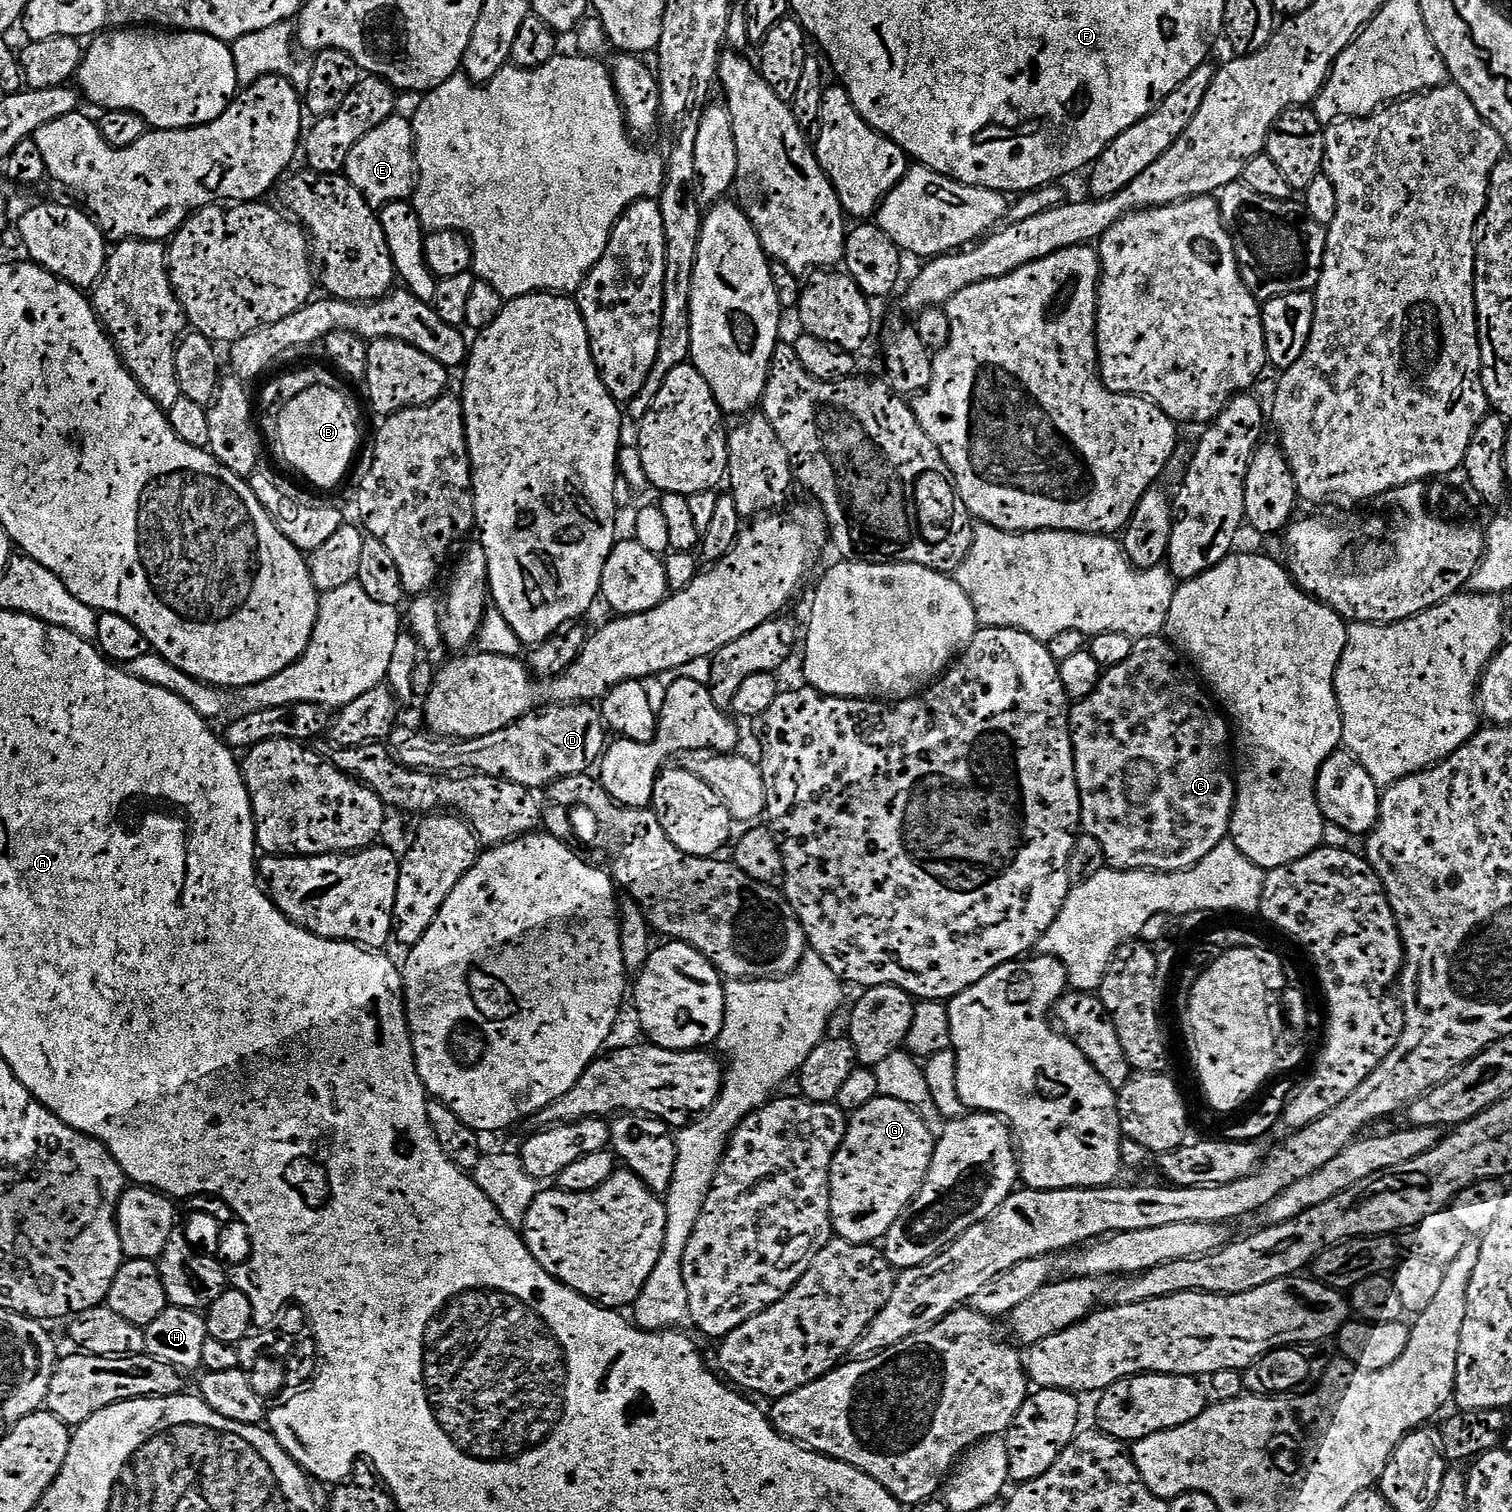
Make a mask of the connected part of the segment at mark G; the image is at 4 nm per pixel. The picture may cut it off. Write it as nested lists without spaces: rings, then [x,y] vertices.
[[[879,1095],[870,1106],[862,1106],[862,1110],[851,1113],[848,1129],[844,1135],[844,1140],[840,1144],[840,1149],[834,1154],[834,1162],[830,1166],[830,1210],[832,1211],[832,1230],[839,1239],[855,1244],[876,1244],[883,1241],[884,1235],[894,1226],[894,1222],[908,1209],[908,1203],[920,1194],[920,1188],[923,1186],[924,1177],[927,1174],[928,1167],[931,1164],[933,1145],[933,1129],[928,1128],[920,1112],[915,1107],[896,1101],[892,1097]]]

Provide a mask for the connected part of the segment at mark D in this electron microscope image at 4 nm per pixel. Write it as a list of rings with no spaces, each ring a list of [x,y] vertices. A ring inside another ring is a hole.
[[[553,702],[541,706],[516,720],[502,730],[494,730],[494,734],[486,734],[482,738],[457,740],[455,738],[437,738],[423,731],[411,732],[403,726],[397,727],[390,737],[390,747],[400,763],[407,768],[418,768],[421,772],[433,774],[460,774],[467,770],[472,774],[493,776],[521,784],[533,790],[547,789],[548,785],[567,776],[578,776],[589,771],[588,768],[597,763],[605,755],[604,732],[606,725],[599,707],[591,708],[585,702]]]

